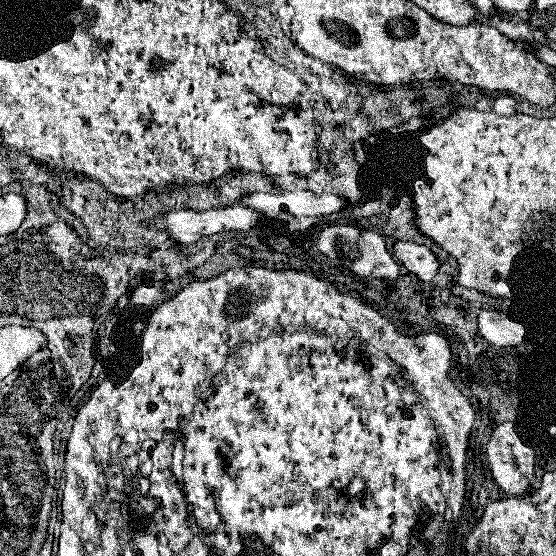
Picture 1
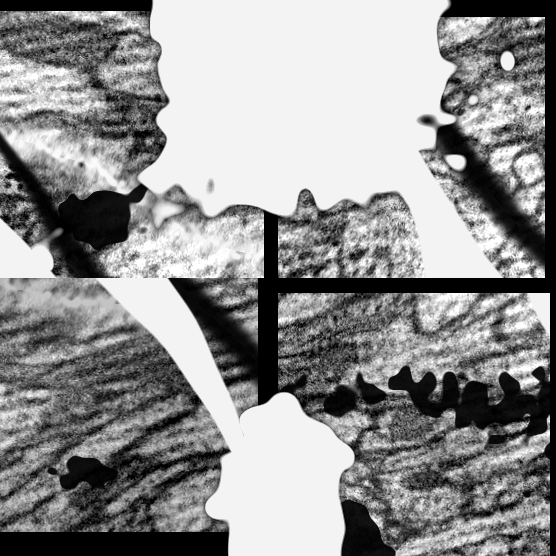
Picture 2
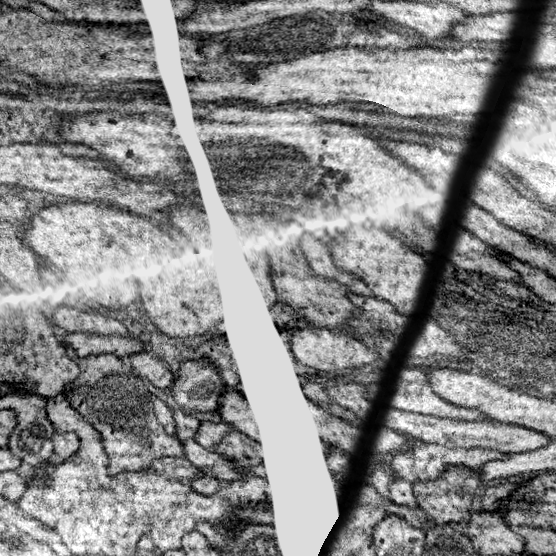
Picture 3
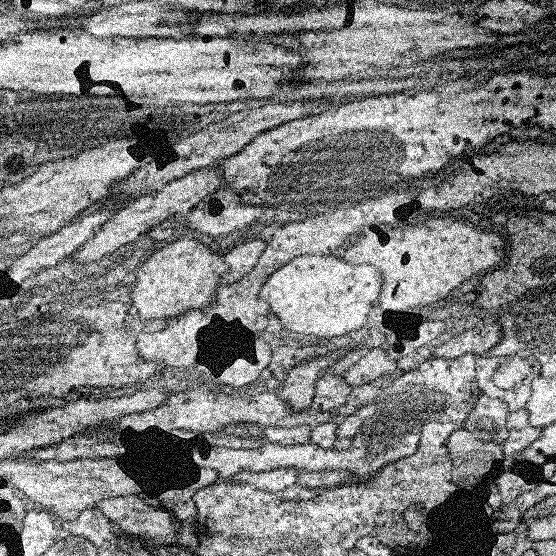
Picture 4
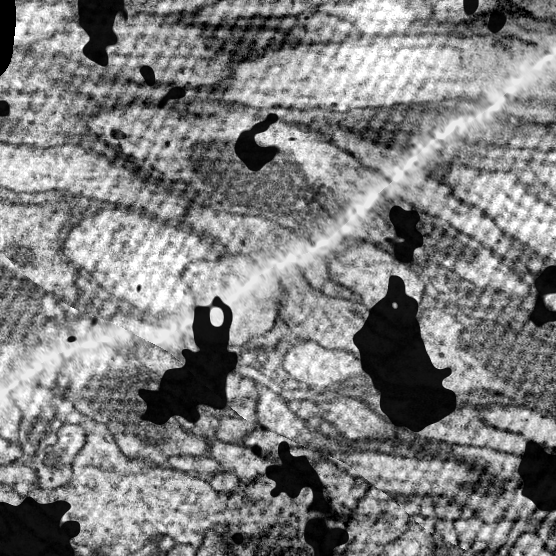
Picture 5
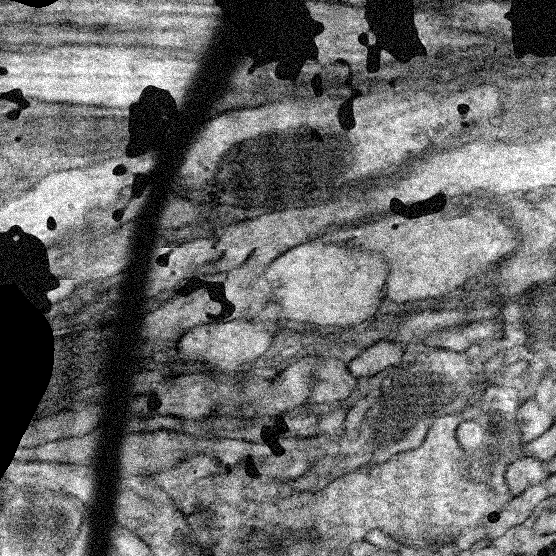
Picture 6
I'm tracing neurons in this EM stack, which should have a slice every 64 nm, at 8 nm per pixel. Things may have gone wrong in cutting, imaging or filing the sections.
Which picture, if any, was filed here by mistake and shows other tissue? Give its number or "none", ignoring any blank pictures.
1

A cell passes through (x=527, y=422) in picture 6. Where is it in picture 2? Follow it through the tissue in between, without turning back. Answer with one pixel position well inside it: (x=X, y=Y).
(x=529, y=164)

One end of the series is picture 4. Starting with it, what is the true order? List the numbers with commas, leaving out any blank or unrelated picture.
4, 6, 5, 3, 2

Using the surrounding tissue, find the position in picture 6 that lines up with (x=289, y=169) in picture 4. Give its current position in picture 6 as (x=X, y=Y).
(x=237, y=164)

